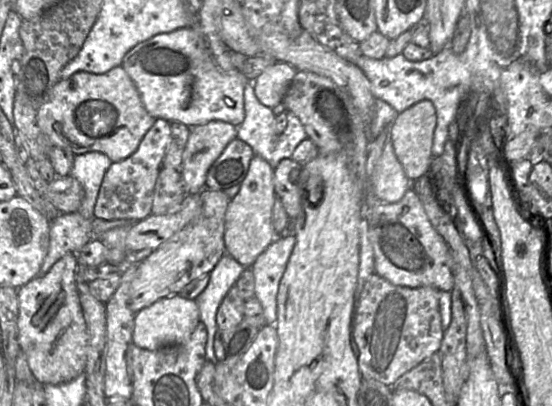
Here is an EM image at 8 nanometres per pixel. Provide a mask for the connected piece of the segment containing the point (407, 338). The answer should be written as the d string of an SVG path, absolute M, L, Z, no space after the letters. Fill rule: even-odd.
M373 272L366 280L355 311L354 339L358 347L357 364L362 379L373 379L387 386L439 352L444 331L439 311L439 291L431 286L397 286Z

